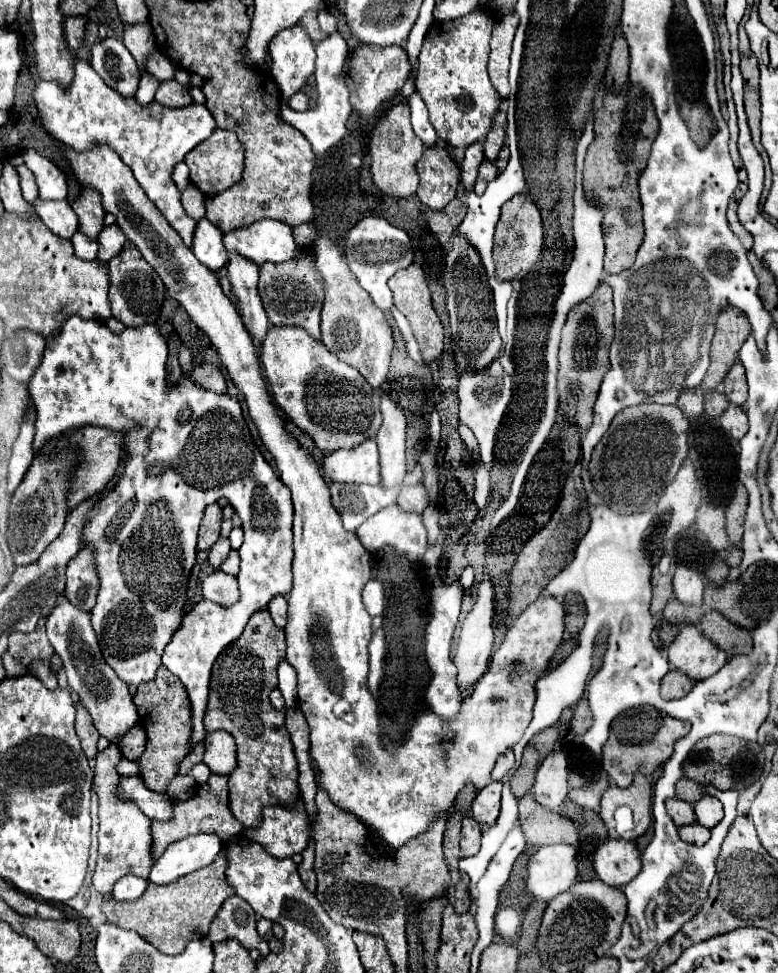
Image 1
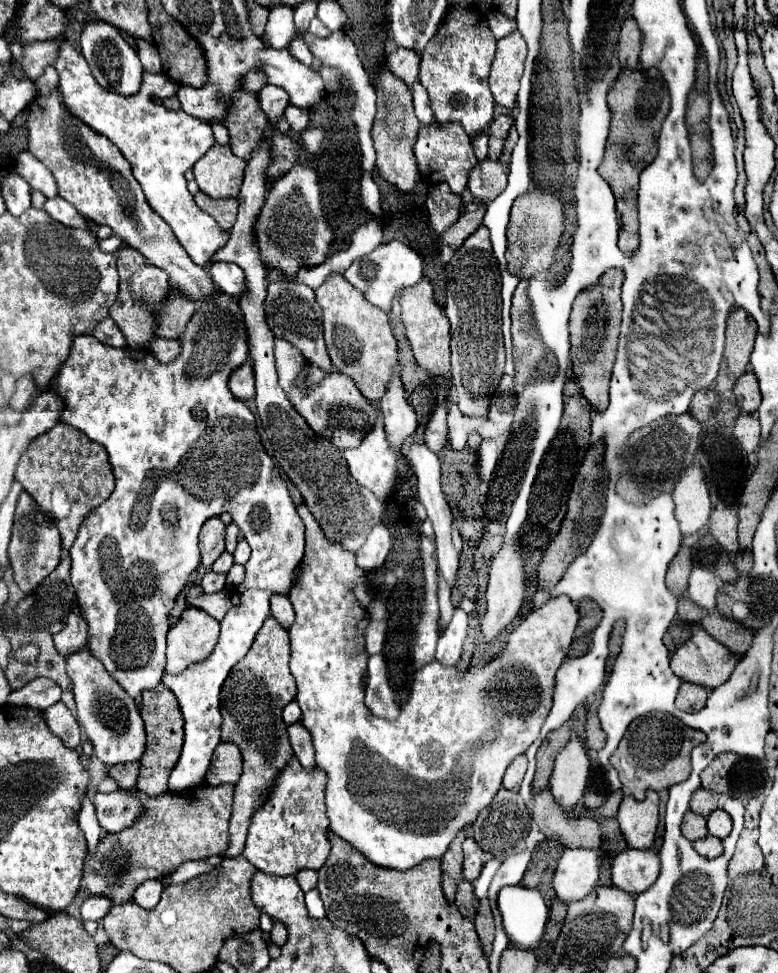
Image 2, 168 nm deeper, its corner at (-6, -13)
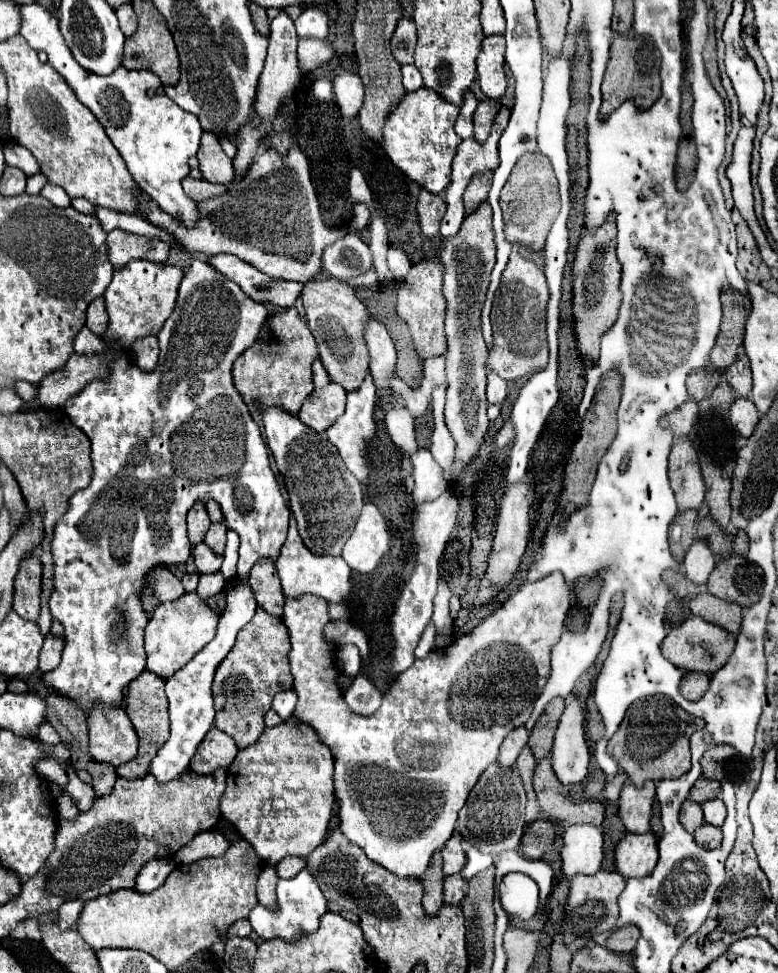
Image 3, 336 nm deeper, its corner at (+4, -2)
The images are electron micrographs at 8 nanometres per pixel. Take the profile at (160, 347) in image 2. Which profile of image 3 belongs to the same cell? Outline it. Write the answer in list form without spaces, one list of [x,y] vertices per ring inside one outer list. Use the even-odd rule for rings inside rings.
[[[148,335],[148,337],[142,337],[134,343],[132,347],[132,355],[134,355],[134,361],[136,365],[142,369],[142,371],[152,371],[158,363],[158,339],[154,335]]]

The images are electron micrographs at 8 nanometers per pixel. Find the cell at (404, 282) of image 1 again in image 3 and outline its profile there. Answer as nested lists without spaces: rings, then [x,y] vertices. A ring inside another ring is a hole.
[[[438,249],[436,257],[412,265],[410,273],[406,275],[406,279],[402,281],[402,285],[398,289],[396,313],[410,327],[414,347],[416,347],[416,353],[420,355],[420,359],[438,357],[438,355],[446,353],[446,335],[444,335],[446,299],[442,293],[442,273],[444,273],[444,263],[440,259],[440,249]]]

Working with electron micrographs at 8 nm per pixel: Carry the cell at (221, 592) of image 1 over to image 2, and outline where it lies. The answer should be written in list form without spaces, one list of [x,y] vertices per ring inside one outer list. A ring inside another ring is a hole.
[[[220,590],[214,594],[202,594],[202,596],[194,596],[188,600],[192,606],[202,608],[204,612],[208,612],[212,618],[216,618],[218,622],[224,618],[224,614],[230,610],[232,602],[230,602],[230,594],[228,590]]]

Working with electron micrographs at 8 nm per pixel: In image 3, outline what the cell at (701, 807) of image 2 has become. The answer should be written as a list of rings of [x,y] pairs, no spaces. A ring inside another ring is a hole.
[[[700,777],[694,787],[690,789],[690,799],[694,799],[696,803],[704,803],[710,799],[716,799],[720,795],[720,781],[708,779],[708,777]]]

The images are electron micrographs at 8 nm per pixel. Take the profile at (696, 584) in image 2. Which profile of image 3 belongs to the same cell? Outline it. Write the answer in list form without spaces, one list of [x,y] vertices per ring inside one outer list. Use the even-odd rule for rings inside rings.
[[[696,539],[684,557],[682,571],[690,581],[704,585],[708,581],[708,575],[712,573],[714,565],[716,565],[716,555],[710,551],[710,547],[706,545],[704,539]]]

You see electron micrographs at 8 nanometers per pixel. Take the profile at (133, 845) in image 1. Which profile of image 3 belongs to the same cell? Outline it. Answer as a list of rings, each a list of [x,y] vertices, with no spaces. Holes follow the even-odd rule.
[[[74,899],[74,901],[64,903],[64,905],[58,909],[58,919],[56,919],[56,923],[58,923],[58,927],[60,927],[62,931],[74,927],[74,923],[76,923],[76,919],[78,919],[78,913],[82,911],[82,905],[84,905],[82,901]]]

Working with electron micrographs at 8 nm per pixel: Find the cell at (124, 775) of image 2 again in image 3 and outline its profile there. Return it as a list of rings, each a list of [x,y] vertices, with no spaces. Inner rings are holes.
[[[90,761],[86,771],[90,773],[92,777],[92,783],[90,787],[94,789],[96,797],[104,797],[108,793],[112,793],[112,785],[116,781],[116,769],[112,765],[100,765],[98,761]]]

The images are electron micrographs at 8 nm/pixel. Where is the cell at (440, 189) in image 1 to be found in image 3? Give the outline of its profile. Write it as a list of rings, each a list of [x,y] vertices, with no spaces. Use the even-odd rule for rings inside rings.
[[[422,189],[418,199],[418,219],[420,219],[420,229],[426,237],[438,235],[444,213],[446,213],[444,199],[440,195],[432,195],[426,189]]]

